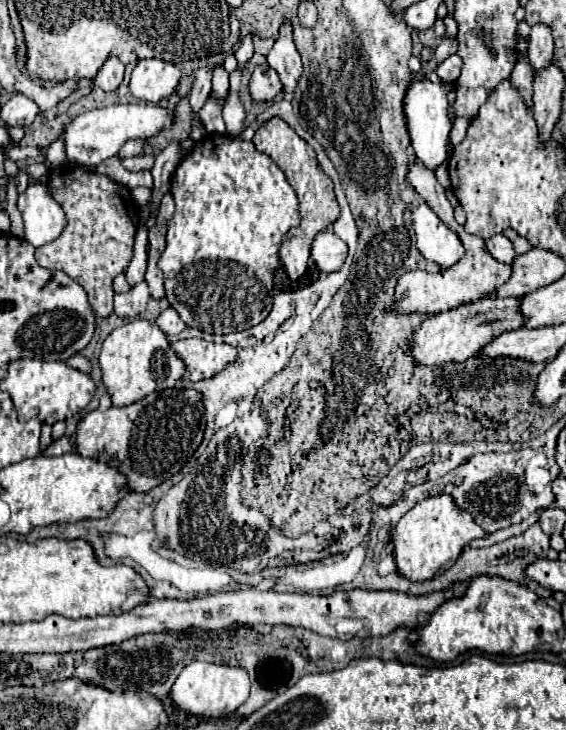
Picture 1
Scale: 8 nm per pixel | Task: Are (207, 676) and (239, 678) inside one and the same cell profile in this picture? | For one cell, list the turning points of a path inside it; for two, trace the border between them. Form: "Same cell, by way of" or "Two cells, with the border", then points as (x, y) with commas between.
Same cell, by way of (223, 678)

